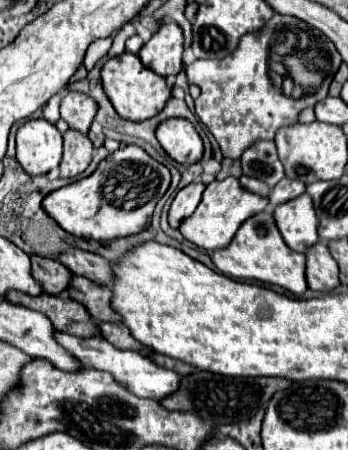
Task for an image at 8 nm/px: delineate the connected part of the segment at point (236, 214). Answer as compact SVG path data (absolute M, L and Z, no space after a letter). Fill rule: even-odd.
M227 177L223 181L213 181L205 187L199 207L195 209L195 213L191 217L187 217L181 223L179 231L183 233L185 239L195 243L197 247L201 247L205 251L215 251L219 247L227 247L231 243L235 231L239 229L239 225L245 219L249 219L251 215L261 213L265 207L267 207L267 199L243 189L239 185L237 177Z

